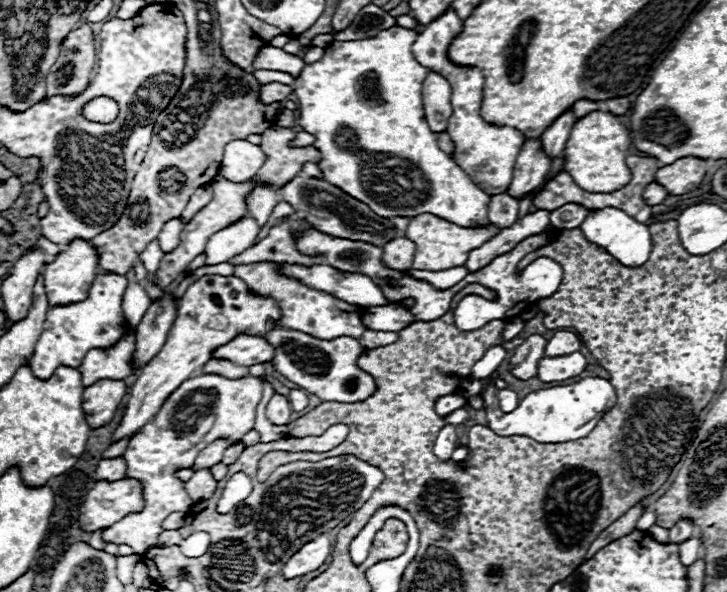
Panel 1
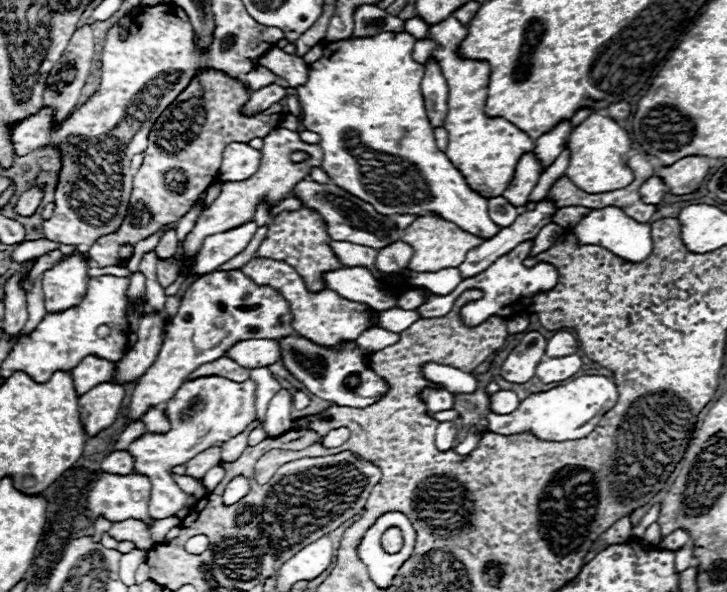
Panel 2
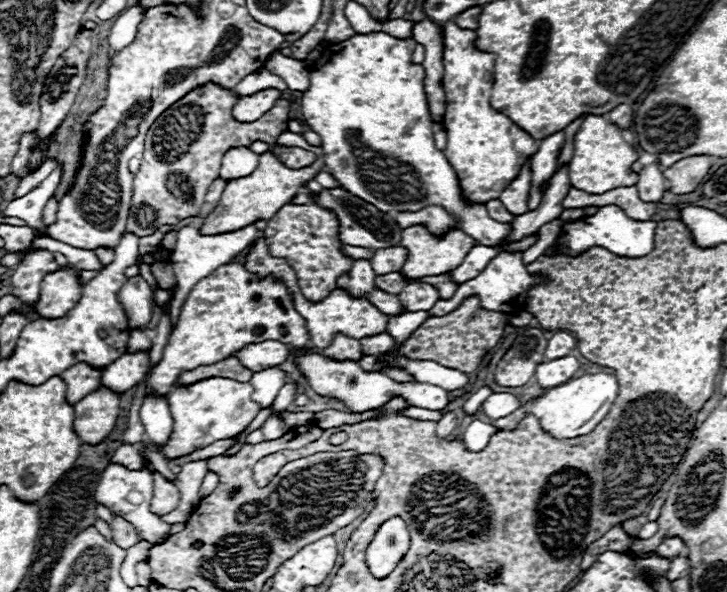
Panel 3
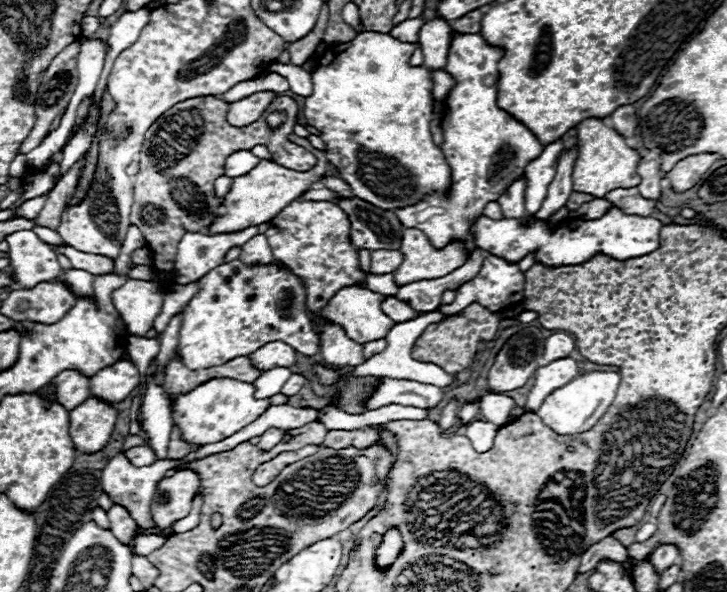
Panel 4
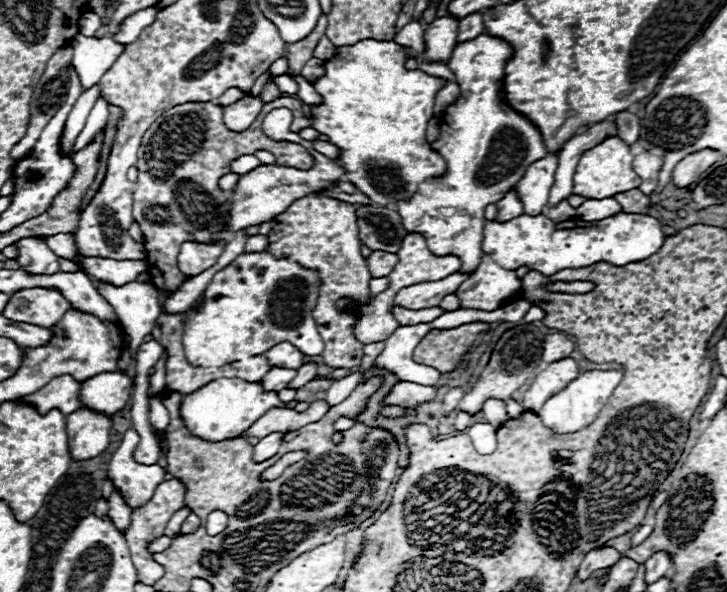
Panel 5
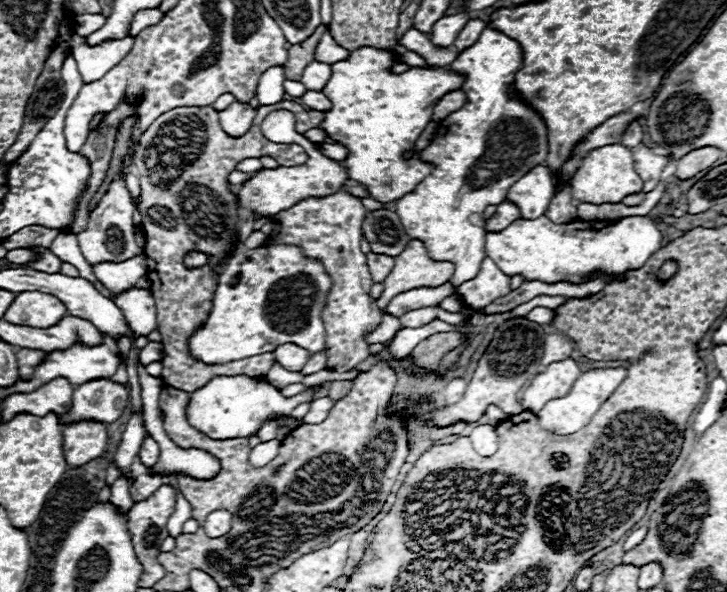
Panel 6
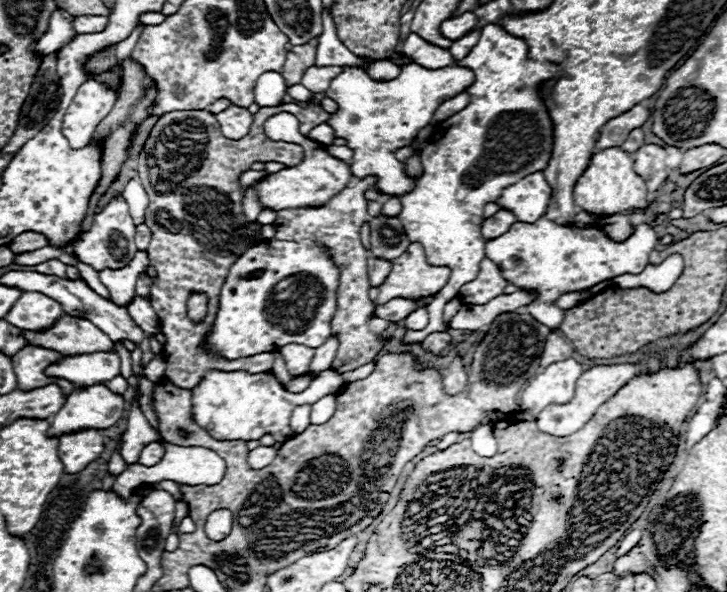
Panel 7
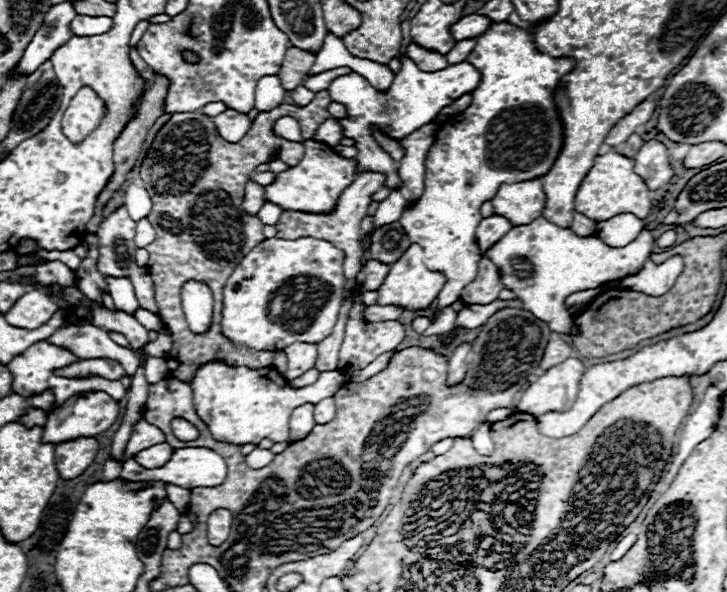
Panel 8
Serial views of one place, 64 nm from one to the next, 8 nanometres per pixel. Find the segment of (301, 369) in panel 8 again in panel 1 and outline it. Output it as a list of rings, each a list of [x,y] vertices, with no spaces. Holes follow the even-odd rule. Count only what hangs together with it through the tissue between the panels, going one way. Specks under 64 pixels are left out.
[[[236,336],[228,344],[218,346],[212,350],[212,358],[218,360],[230,360],[232,364],[242,364],[242,366],[252,366],[252,364],[262,364],[272,360],[270,344],[266,344],[264,338],[260,336]]]

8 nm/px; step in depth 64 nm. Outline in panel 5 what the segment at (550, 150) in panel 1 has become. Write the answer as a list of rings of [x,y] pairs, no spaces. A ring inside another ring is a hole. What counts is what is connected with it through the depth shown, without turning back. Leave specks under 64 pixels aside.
[[[548,152],[544,158],[536,160],[526,168],[526,174],[516,184],[518,196],[524,204],[524,214],[538,216],[546,210],[546,190],[550,196],[550,186],[554,184],[554,172],[558,164],[558,154]]]

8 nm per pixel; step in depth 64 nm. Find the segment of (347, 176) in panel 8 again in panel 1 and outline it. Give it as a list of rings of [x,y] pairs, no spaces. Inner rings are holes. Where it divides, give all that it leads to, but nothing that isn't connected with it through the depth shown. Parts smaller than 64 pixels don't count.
[[[272,126],[262,134],[262,150],[268,154],[264,166],[258,170],[256,178],[282,188],[290,176],[296,176],[304,162],[318,162],[320,152],[314,146],[290,148],[288,142],[296,136],[292,128]],[[218,174],[218,176],[214,176],[214,180],[210,182],[210,188],[212,188],[212,192],[214,192],[212,200],[182,228],[182,232],[180,232],[180,244],[178,244],[172,252],[164,254],[164,258],[162,258],[162,262],[160,262],[160,268],[156,270],[156,276],[154,276],[154,284],[156,284],[156,286],[166,288],[170,282],[174,282],[174,280],[178,278],[178,274],[180,274],[198,254],[204,252],[206,242],[208,242],[208,238],[210,238],[214,232],[218,232],[218,230],[222,230],[226,224],[230,224],[230,222],[234,222],[234,220],[246,216],[244,196],[252,190],[252,182],[250,182],[250,180],[248,180],[248,182],[242,182],[242,184],[236,184],[236,182],[230,182],[230,180],[226,180],[226,178],[222,178],[222,176]]]

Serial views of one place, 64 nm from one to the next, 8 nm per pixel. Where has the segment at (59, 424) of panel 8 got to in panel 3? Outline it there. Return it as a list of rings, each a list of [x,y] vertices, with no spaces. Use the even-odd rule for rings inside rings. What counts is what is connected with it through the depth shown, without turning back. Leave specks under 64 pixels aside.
[[[140,350],[134,354],[124,354],[114,364],[106,366],[102,376],[102,386],[108,386],[116,392],[126,392],[128,388],[136,386],[150,368],[150,352]]]

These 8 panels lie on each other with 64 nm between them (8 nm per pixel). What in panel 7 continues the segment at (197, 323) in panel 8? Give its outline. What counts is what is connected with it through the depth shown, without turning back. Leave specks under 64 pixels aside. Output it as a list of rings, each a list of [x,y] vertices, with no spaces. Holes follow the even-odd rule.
[[[192,294],[190,300],[188,300],[188,312],[190,312],[190,318],[196,320],[196,322],[202,320],[202,318],[206,316],[206,304],[208,304],[206,296],[202,296],[202,294]]]

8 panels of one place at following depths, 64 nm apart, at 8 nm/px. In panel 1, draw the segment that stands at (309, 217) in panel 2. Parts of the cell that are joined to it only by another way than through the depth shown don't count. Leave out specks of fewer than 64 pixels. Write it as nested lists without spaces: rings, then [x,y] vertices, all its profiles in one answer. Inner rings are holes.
[[[290,218],[290,222],[282,222],[270,228],[270,234],[260,240],[258,244],[246,248],[246,252],[234,256],[234,260],[230,260],[232,266],[240,266],[240,264],[252,264],[252,262],[264,262],[264,260],[272,260],[272,262],[298,262],[298,264],[324,264],[324,260],[320,258],[310,258],[310,256],[302,256],[296,250],[296,244],[292,240],[292,228],[302,228],[302,226],[310,226],[308,222],[300,220],[300,218]]]

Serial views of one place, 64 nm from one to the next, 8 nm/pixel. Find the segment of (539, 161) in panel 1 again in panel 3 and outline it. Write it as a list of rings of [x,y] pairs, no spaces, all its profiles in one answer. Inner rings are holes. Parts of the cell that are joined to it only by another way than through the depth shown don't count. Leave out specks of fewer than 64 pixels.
[[[526,160],[524,166],[520,168],[516,180],[512,180],[508,184],[508,188],[500,194],[500,200],[502,200],[502,204],[506,204],[506,208],[510,212],[520,216],[522,212],[528,210],[530,188],[532,188],[532,168],[530,168],[530,160]]]

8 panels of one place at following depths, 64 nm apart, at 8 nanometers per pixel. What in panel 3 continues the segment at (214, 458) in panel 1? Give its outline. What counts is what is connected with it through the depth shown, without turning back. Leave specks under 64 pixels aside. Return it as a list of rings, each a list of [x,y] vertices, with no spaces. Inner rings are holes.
[[[196,460],[196,462],[188,462],[182,466],[182,472],[178,474],[178,482],[174,482],[182,494],[182,500],[178,504],[178,508],[166,516],[162,516],[162,520],[166,522],[186,522],[188,516],[194,512],[194,508],[198,506],[198,490],[202,484],[202,478],[208,472],[208,460]]]

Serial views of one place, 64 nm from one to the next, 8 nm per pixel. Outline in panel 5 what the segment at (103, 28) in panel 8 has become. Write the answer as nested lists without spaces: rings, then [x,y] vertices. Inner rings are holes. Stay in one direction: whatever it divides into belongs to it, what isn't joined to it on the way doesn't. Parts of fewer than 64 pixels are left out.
[[[84,12],[82,14],[82,20],[78,22],[78,28],[80,28],[80,34],[84,36],[94,36],[94,32],[102,26],[102,20],[100,16],[96,16],[94,12]]]

